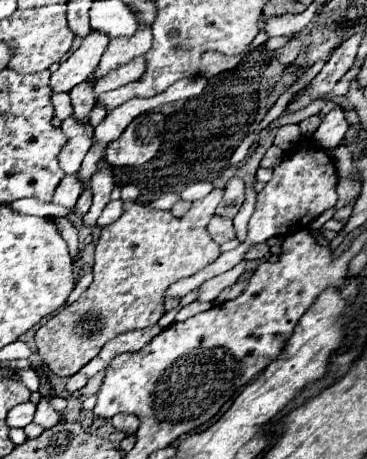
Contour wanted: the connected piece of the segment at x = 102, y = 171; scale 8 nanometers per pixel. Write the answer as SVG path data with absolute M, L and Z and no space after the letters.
M106 161L100 163L100 169L92 175L90 179L90 189L94 193L94 203L90 207L90 211L84 215L84 223L94 227L96 225L96 219L100 217L102 209L108 205L110 201L110 193L114 189L114 179L112 179L112 171L110 171L110 165Z

